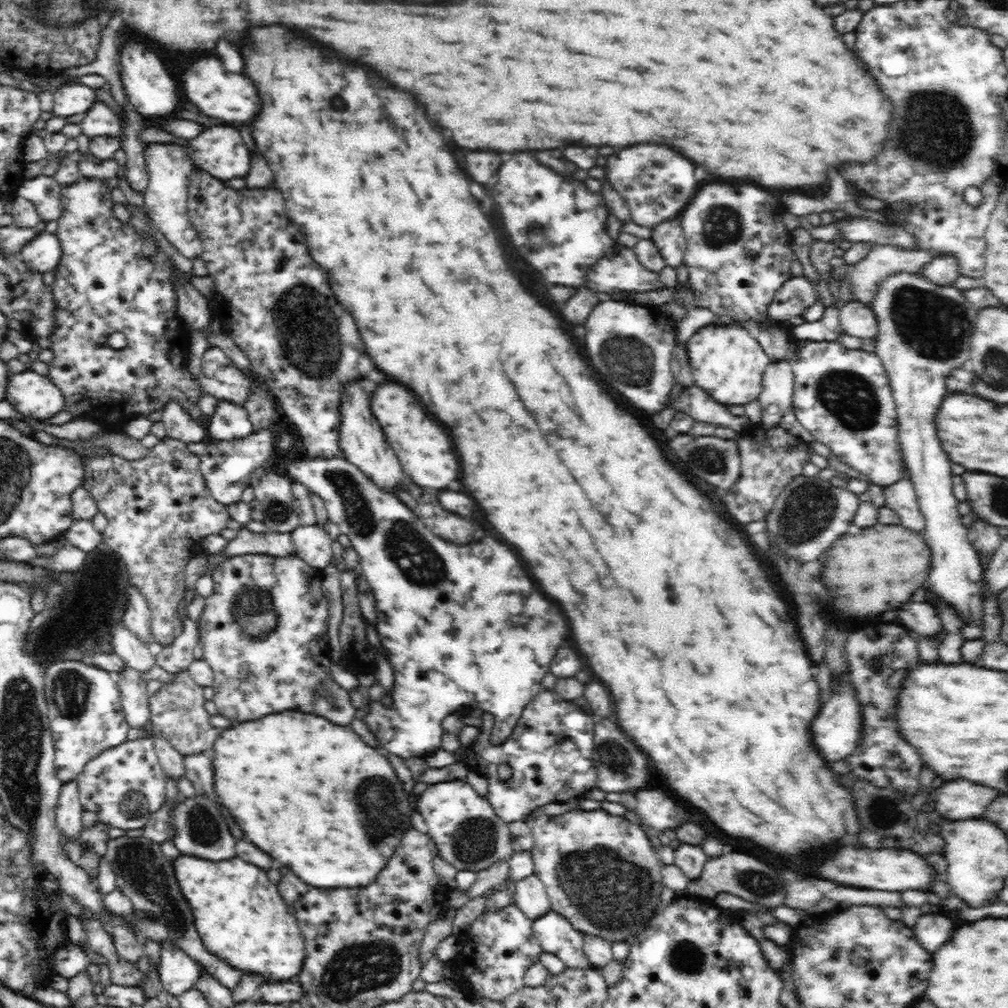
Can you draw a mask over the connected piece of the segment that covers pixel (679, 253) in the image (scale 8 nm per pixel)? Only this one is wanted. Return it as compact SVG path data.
M664 219L656 223L652 227L651 239L666 262L666 267L678 269L683 264L687 244L685 234L677 219Z

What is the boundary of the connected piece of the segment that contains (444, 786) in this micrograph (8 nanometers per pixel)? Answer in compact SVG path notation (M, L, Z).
M464 780L432 784L417 801L417 812L424 817L428 826L427 834L436 842L438 854L459 871L476 873L498 860L508 860L518 850L512 841L508 824L498 817L488 796L478 795Z

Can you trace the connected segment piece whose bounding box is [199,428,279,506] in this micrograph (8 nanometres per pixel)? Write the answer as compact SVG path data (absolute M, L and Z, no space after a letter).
M264 428L238 441L218 441L206 446L201 459L201 473L205 477L207 489L220 505L227 506L240 501L242 492L250 486L250 476L256 468L266 467L266 460L274 452L274 442L279 430Z

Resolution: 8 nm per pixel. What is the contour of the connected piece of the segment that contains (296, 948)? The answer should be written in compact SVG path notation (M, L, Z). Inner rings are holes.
M185 853L172 860L172 867L182 895L190 905L198 934L208 952L236 970L258 972L265 982L286 981L298 975L302 970L303 959L306 958L304 937L297 919L289 913L287 903L278 894L276 886L268 880L266 872L250 863L242 862L239 857L206 859Z

